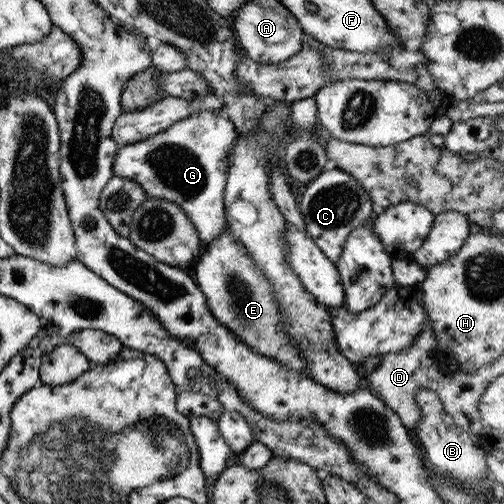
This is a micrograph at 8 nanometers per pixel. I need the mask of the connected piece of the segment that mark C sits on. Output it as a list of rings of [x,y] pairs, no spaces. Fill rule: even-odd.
[[[338,168],[321,171],[305,184],[304,188],[298,209],[305,225],[306,235],[317,245],[325,258],[335,263],[349,232],[364,225],[365,220],[371,216],[372,202],[361,185]]]

